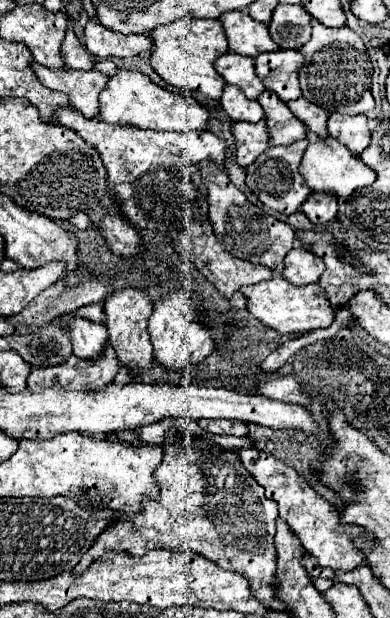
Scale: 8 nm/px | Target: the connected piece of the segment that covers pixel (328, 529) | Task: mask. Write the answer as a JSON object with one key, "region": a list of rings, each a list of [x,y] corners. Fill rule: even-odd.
{"region":[[[242,448],[236,452],[240,454],[240,460],[248,468],[248,472],[256,476],[256,482],[266,488],[266,496],[278,502],[280,518],[288,522],[292,532],[298,534],[304,548],[318,560],[320,566],[330,566],[334,570],[338,568],[348,572],[364,564],[366,554],[362,552],[362,548],[354,544],[354,538],[360,534],[360,528],[358,526],[346,528],[346,524],[340,522],[340,510],[336,510],[332,502],[324,500],[314,488],[310,488],[302,474],[298,474],[292,466],[280,462],[274,454],[262,452],[258,448]]]}

